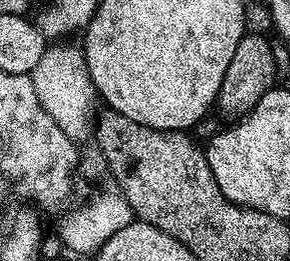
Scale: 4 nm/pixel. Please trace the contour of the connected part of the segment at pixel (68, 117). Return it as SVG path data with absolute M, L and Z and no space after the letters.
M66 43L51 44L44 51L40 63L36 63L33 73L30 74L32 83L36 87L36 99L56 119L60 131L75 143L81 143L86 136L93 134L96 129L96 114L99 112L98 101L100 94L94 88L94 81L86 66L86 54L81 48Z

